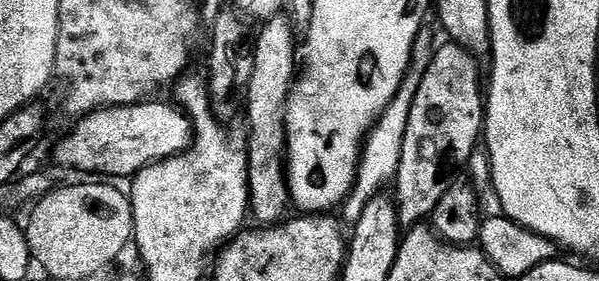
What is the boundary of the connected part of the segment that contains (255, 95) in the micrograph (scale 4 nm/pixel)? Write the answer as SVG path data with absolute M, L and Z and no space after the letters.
M277 16L263 23L260 35L255 35L252 55L254 56L254 72L248 85L246 95L246 114L248 110L248 197L250 199L250 214L257 223L276 224L290 210L290 195L286 177L286 139L284 137L284 103L288 101L288 91L298 74L298 42L292 39L293 23L287 17Z

